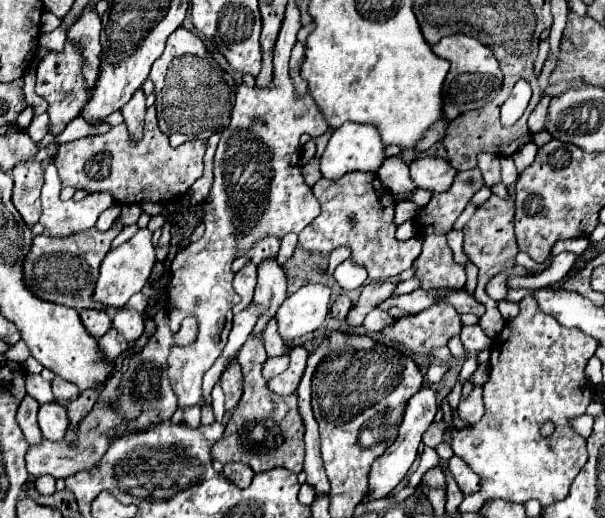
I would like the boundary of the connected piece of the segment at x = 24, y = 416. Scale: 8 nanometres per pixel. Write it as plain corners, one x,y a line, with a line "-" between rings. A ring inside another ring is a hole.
29,395
21,401
19,411
17,411
17,423
29,445
37,445
43,441
41,429
37,425
37,411
39,411
39,403

